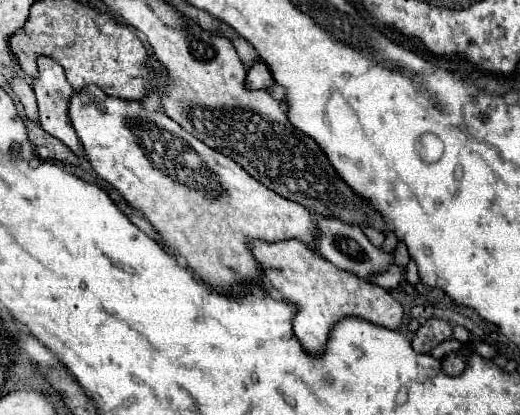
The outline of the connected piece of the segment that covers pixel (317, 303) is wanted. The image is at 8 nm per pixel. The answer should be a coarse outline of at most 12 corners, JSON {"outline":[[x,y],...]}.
{"outline":[[296,239],[250,243],[296,307],[304,351],[322,357],[346,317],[400,329],[404,309],[374,283]]}

